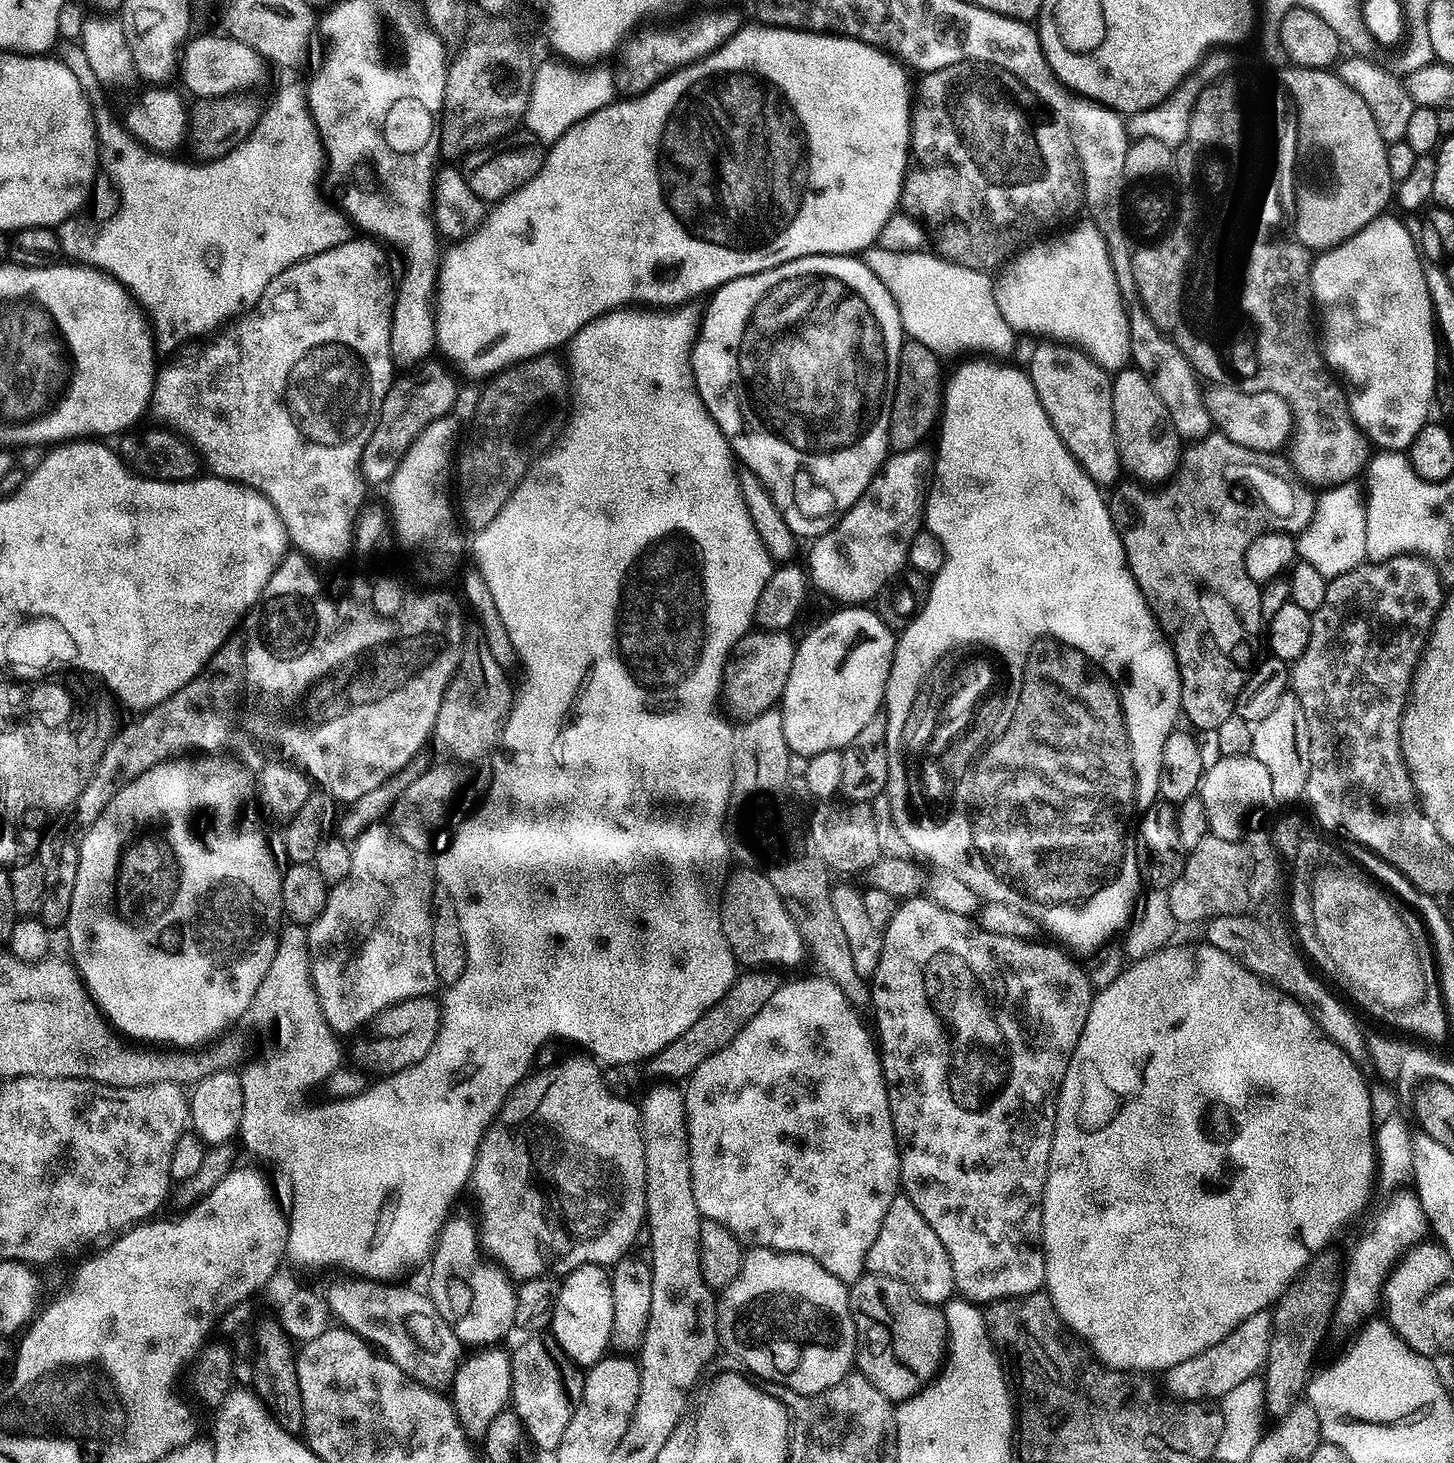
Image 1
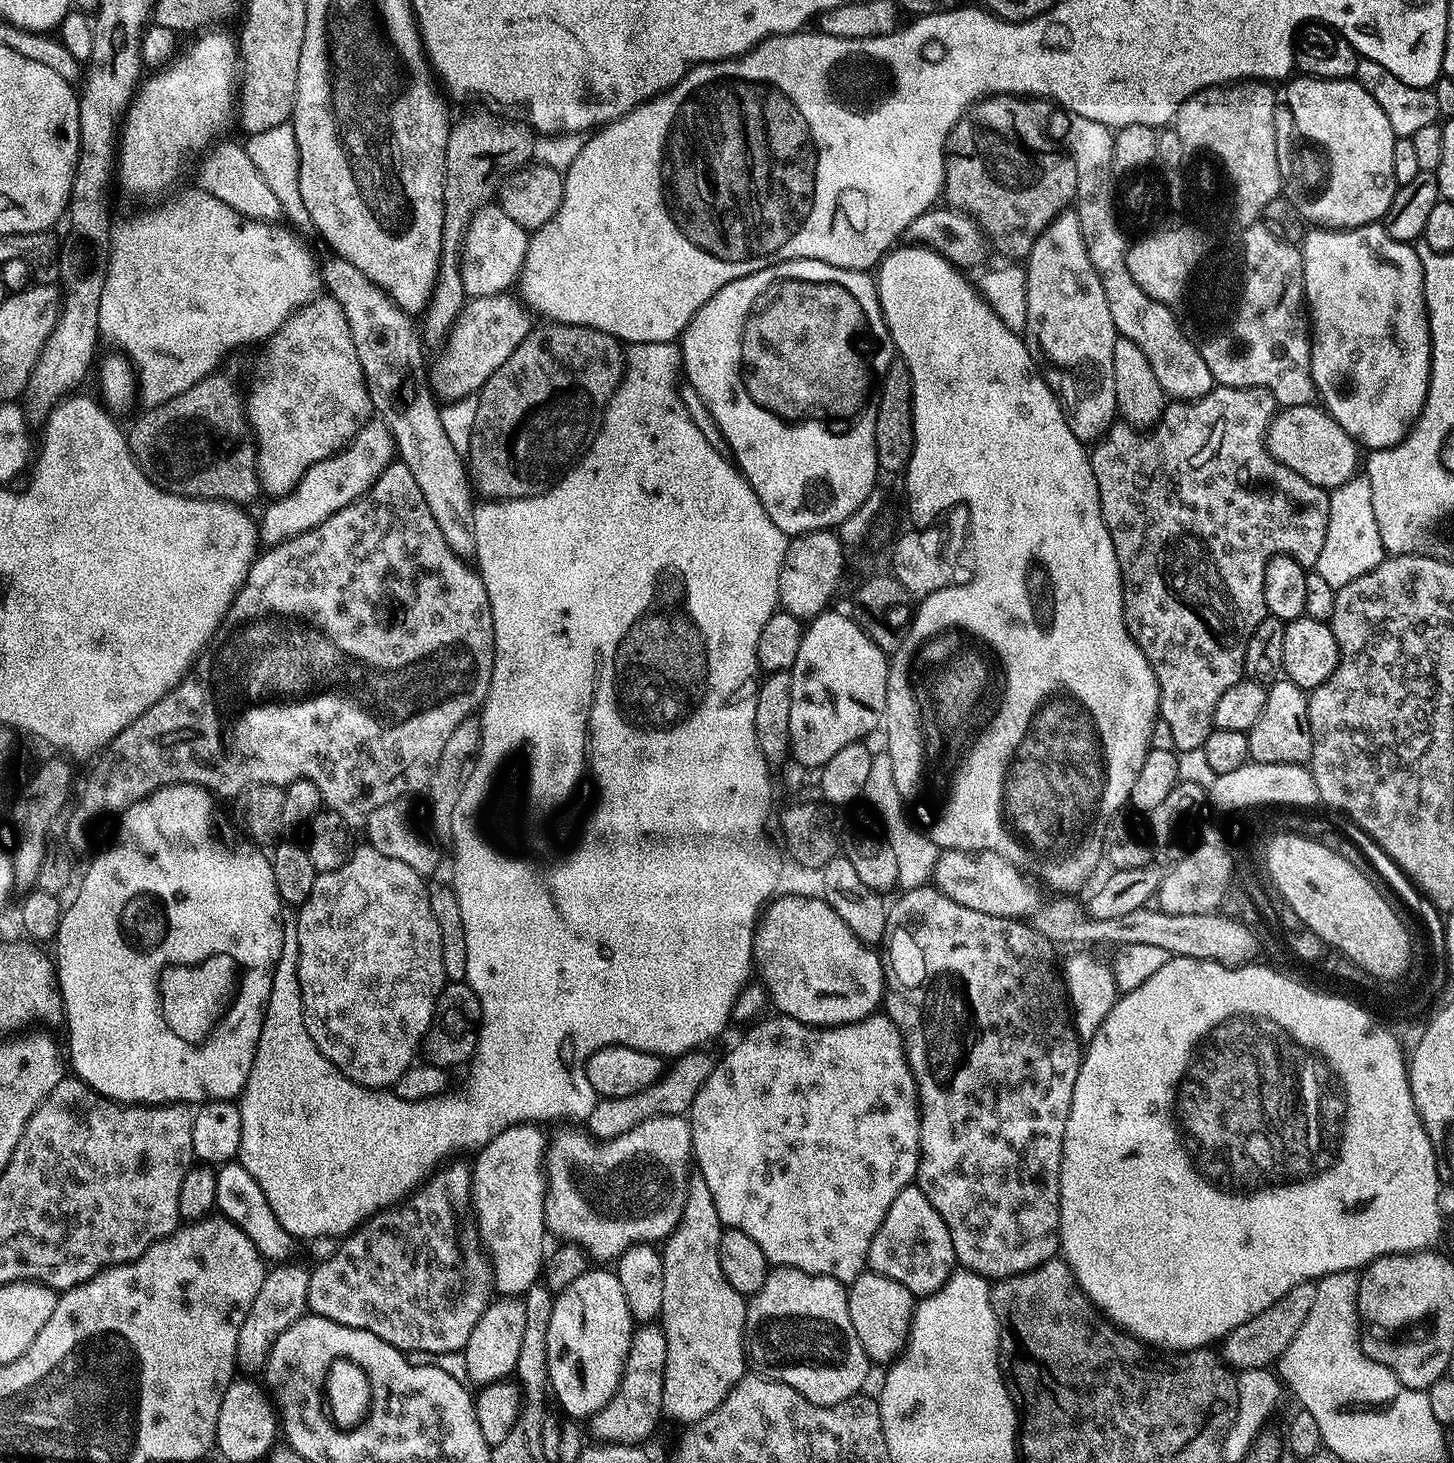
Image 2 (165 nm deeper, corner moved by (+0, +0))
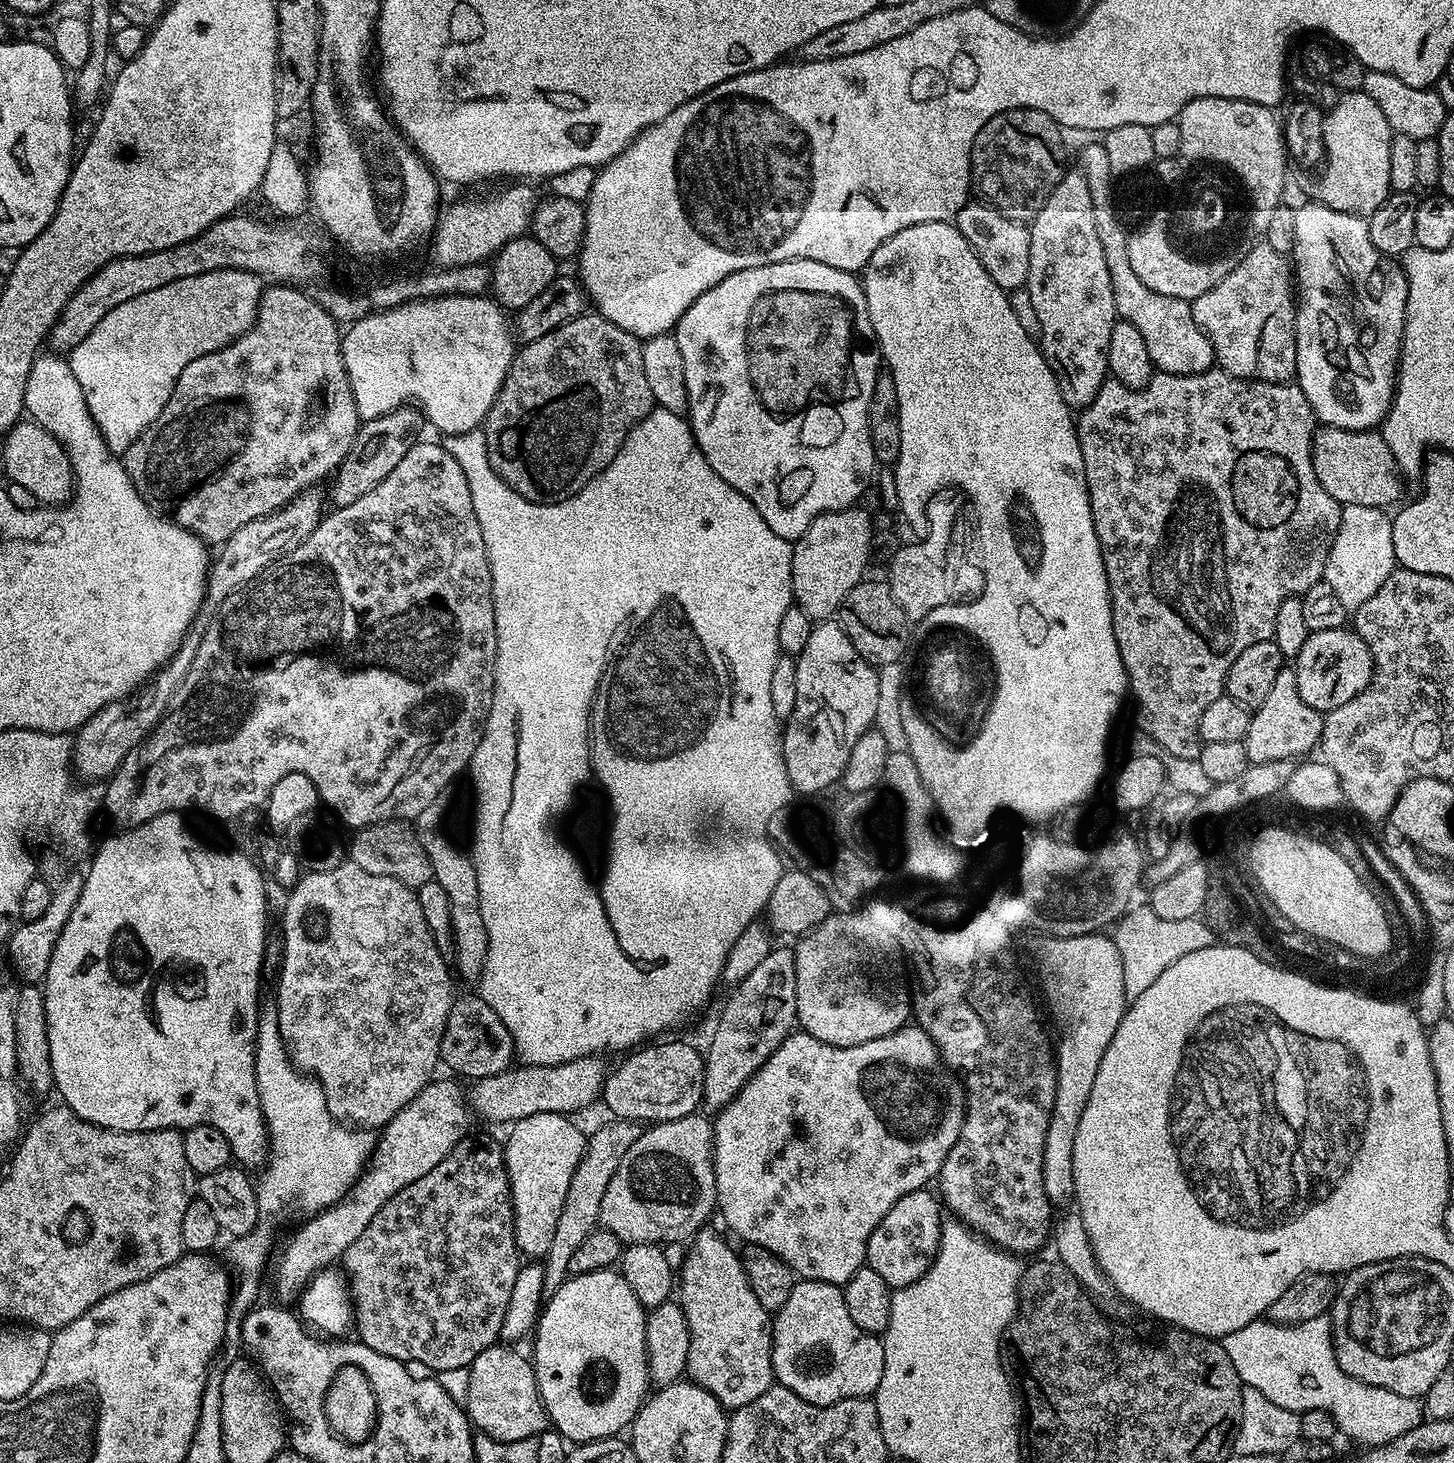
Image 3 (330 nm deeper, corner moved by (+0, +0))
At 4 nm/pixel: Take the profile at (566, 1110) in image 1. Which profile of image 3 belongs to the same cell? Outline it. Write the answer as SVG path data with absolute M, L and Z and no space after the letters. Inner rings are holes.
M701 1114L674 1118L661 1124L645 1127L643 1134L634 1141L626 1158L614 1170L610 1186L602 1194L600 1224L610 1230L625 1245L676 1244L679 1240L691 1241L692 1237L709 1223L708 1215L716 1208L716 1179L712 1165L713 1121Z

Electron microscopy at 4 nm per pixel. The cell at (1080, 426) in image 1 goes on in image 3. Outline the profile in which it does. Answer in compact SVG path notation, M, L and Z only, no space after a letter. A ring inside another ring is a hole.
M1065 171L1050 198L1030 221L1030 274L1026 285L1038 313L1038 343L1073 410L1082 410L1109 375L1110 330L1118 319L1106 254L1094 226L1094 202L1083 171Z

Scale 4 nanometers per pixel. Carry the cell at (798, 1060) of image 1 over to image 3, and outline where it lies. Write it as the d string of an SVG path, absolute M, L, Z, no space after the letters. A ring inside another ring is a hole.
M905 1026L898 1029L894 1034L886 1034L882 1038L874 1038L870 1042L862 1042L858 1046L830 1046L826 1042L818 1042L818 1038L814 1038L809 1032L803 1030L793 1031L791 1035L787 1036L778 1048L765 1059L765 1064L741 1086L740 1092L737 1093L724 1108L715 1113L712 1126L712 1165L714 1166L714 1178L716 1179L716 1208L718 1209L718 1216L720 1212L721 1218L724 1219L725 1226L728 1227L734 1235L741 1236L741 1241L743 1241L744 1244L762 1246L766 1250L770 1250L770 1254L782 1258L782 1262L786 1262L786 1266L790 1266L797 1277L843 1286L847 1284L849 1278L851 1278L858 1269L865 1267L866 1246L868 1245L870 1234L874 1230L874 1226L878 1226L878 1222L882 1222L882 1218L886 1218L890 1206L894 1206L894 1202L898 1202L898 1198L902 1198L914 1190L928 1188L929 1185L931 1185L931 1180L933 1183L933 1181L939 1177L942 1162L946 1162L946 1154L950 1154L950 1150L958 1142L965 1119L966 1089L962 1083L961 1077L957 1076L955 1072L946 1067L943 1058L940 1057L939 1050L934 1046L934 1042L918 1026Z

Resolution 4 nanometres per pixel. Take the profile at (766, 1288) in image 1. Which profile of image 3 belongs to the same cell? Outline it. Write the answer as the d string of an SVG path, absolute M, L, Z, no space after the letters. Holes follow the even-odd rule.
M801 1279L795 1286L794 1290L790 1290L790 1298L786 1298L786 1306L782 1306L774 1314L772 1320L772 1375L775 1383L781 1388L789 1388L794 1390L794 1394L798 1394L806 1402L817 1404L825 1408L834 1402L842 1402L850 1398L868 1398L875 1393L876 1388L882 1382L882 1370L884 1369L884 1342L879 1335L862 1330L858 1326L858 1322L854 1322L854 1318L850 1318L850 1310L846 1310L846 1302L844 1301L843 1291L835 1284L827 1284L826 1282L818 1282L817 1280Z

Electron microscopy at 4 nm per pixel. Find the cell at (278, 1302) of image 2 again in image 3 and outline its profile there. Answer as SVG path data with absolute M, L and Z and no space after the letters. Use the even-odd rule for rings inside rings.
M440 1079L429 1082L401 1112L394 1114L389 1124L384 1125L376 1147L372 1149L372 1158L368 1161L367 1169L361 1172L360 1179L353 1184L351 1190L338 1203L331 1204L326 1210L307 1217L301 1223L304 1225L293 1234L292 1241L281 1254L280 1265L276 1268L276 1296L280 1299L277 1301L299 1301L300 1293L311 1282L313 1276L335 1265L343 1257L350 1242L354 1242L354 1238L358 1238L358 1234L362 1234L362 1230L370 1226L370 1218L374 1218L374 1214L378 1214L378 1210L382 1210L382 1206L386 1206L386 1202L390 1202L390 1198L394 1198L398 1190L410 1186L410 1182L418 1182L422 1174L430 1174L430 1170L434 1170L434 1166L438 1166L438 1162L442 1162L442 1158L446 1158L454 1150L454 1146L458 1146L458 1142L469 1135L468 1127L471 1126L472 1120L474 1121L474 1116L470 1111L465 1089L463 1092L454 1081Z

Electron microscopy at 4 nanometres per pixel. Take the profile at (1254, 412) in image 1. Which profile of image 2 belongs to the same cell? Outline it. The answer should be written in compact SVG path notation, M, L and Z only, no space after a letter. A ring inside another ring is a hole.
M1315 403L1281 407L1268 423L1266 443L1268 453L1282 462L1282 466L1294 470L1294 474L1302 474L1306 482L1319 488L1333 490L1357 475L1356 441L1338 426L1334 417Z

